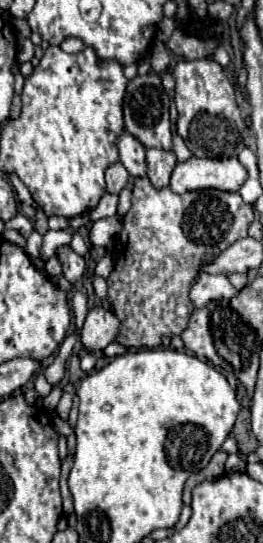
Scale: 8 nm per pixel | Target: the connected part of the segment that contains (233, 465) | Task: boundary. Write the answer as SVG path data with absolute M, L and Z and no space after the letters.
M232 453L232 455L228 455L228 459L226 459L226 473L234 473L234 471L240 471L240 473L246 471L246 461L242 461L242 459L238 457L238 453Z

